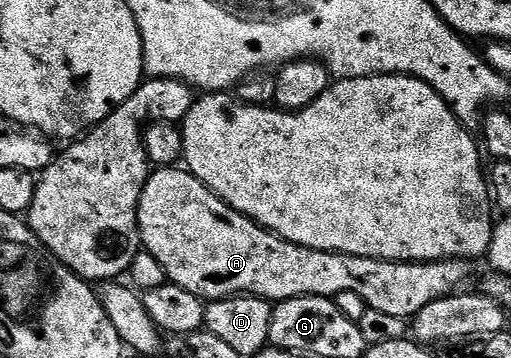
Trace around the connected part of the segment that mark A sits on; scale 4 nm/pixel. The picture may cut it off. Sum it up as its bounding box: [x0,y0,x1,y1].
[137,166,474,318]

